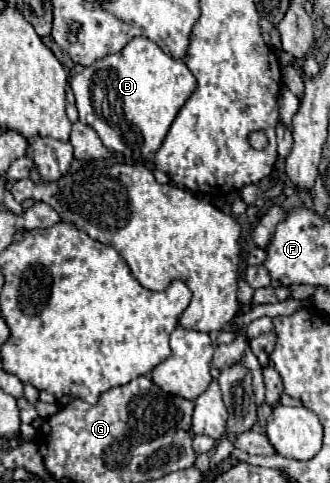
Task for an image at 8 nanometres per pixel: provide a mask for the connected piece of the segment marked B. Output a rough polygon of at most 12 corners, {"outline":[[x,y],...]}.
{"outline":[[145,37],[69,81],[109,151],[153,155],[197,81]]}

